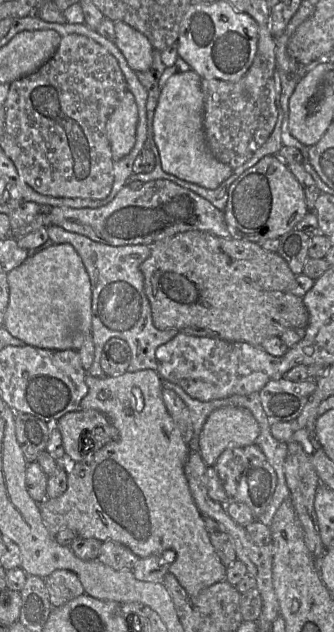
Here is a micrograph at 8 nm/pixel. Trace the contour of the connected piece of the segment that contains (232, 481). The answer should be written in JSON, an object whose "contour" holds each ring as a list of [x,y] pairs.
{"contour":[[[256,444],[226,449],[217,459],[214,469],[227,494],[228,501],[247,505],[255,520],[266,511],[272,501],[277,476],[266,457]]]}

